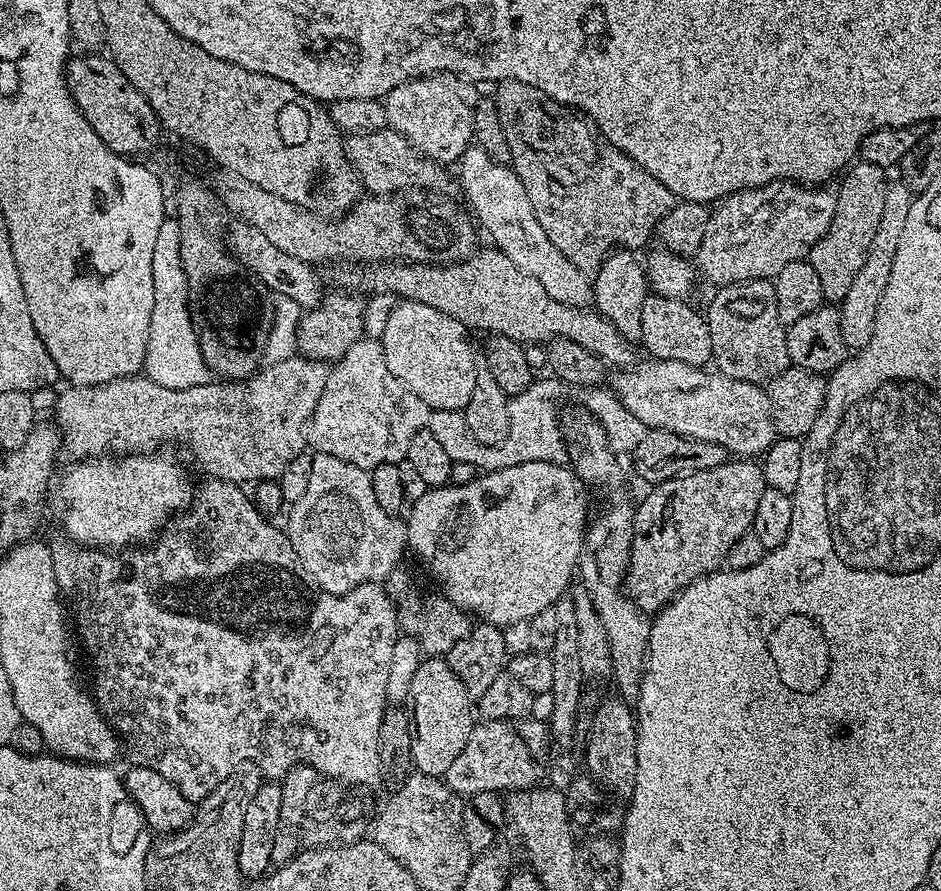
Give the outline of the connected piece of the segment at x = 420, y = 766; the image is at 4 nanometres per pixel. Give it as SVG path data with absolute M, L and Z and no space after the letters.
M424 658L414 674L414 682L410 682L407 703L412 704L410 745L415 771L444 778L453 765L454 758L458 758L465 749L472 733L474 710L473 707L472 710L470 708L471 697L454 670L450 670L447 659Z

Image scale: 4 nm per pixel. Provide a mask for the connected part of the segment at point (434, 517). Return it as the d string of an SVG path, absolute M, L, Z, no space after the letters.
M522 462L508 463L504 468L485 471L477 475L469 484L447 484L440 488L431 488L422 496L407 513L405 528L407 530L407 547L428 568L430 577L448 600L454 602L466 613L479 618L483 623L503 626L510 622L531 620L534 614L553 607L569 591L568 583L577 571L580 553L584 551L584 533L590 523L588 500L584 497L586 485L571 467L557 462Z

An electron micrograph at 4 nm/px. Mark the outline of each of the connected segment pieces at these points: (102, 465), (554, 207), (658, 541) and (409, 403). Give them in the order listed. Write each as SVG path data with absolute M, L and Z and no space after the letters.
M152 450L147 454L121 455L119 458L113 458L111 455L103 455L95 458L80 458L75 461L73 468L68 468L64 472L64 477L60 480L60 496L64 499L64 528L73 536L71 539L80 546L108 546L104 544L132 544L128 546L144 546L149 541L155 541L159 535L160 529L165 527L164 521L183 513L191 505L194 499L194 487L192 480L188 477L188 472L182 465L176 461L176 456L166 450Z
M502 80L495 85L495 88L494 99L498 106L498 118L502 118L502 130L506 130L506 142L510 146L510 167L522 182L522 186L526 186L526 198L530 198L530 206L534 206L534 214L538 218L538 222L542 222L542 230L546 230L546 238L550 238L550 242L554 242L554 246L558 246L558 250L562 250L562 254L567 260L574 262L574 266L581 274L589 278L595 277L596 271L600 269L609 252L640 250L640 247L648 239L653 239L658 222L662 222L662 218L666 218L666 214L670 214L670 210L678 203L678 198L674 193L666 190L666 186L662 186L662 182L658 182L658 178L654 178L654 174L642 170L625 152L618 150L618 146L614 146L600 133L596 123L579 111L559 104L554 98L542 94L542 90L538 90L534 86L526 86L526 82Z
M730 458L722 466L714 466L714 470L698 470L697 472L691 472L685 476L679 476L673 480L667 480L666 482L655 485L651 489L652 493L640 505L638 503L635 505L632 514L632 553L628 559L628 575L624 578L624 586L628 597L643 612L655 614L664 608L669 600L677 592L683 590L687 584L691 584L692 581L698 579L700 576L713 575L727 561L730 546L734 546L734 542L738 542L738 538L742 538L742 534L746 534L751 529L752 523L754 522L754 510L758 510L758 498L762 498L765 487L764 475L762 474L759 463L753 462L748 458Z
M361 338L358 342L354 342L354 346L350 346L350 350L346 350L346 354L335 361L334 367L328 373L328 381L326 382L326 390L322 390L322 398L318 398L318 406L314 410L310 421L310 444L316 447L317 453L325 452L334 458L342 458L342 462L350 462L354 466L365 470L371 470L382 466L383 464L399 464L401 460L407 457L410 450L410 441L414 439L414 434L418 434L418 430L429 427L430 424L430 409L422 398L418 398L405 382L400 378L396 378L386 366L386 357L383 353L383 346L380 340L370 340Z

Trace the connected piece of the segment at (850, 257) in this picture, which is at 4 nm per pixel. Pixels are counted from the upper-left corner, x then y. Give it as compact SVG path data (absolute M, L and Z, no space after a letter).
M856 162L843 173L840 188L835 189L836 209L834 218L822 238L810 249L807 260L814 266L822 281L822 294L825 301L839 302L846 298L846 290L858 275L858 270L866 262L870 242L878 231L878 221L882 218L882 202L886 199L886 185L889 173L885 169Z

